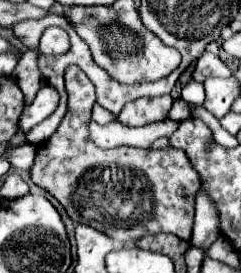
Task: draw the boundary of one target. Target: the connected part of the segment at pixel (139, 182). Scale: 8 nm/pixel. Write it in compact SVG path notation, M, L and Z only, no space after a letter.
M71 65L65 71L69 93L67 115L49 143L39 145L29 177L35 185L51 193L75 223L89 225L121 243L137 241L145 235L173 233L189 241L195 215L195 195L201 187L199 175L181 149L137 149L115 147L101 149L89 137L91 107L95 105L95 87L87 75Z

